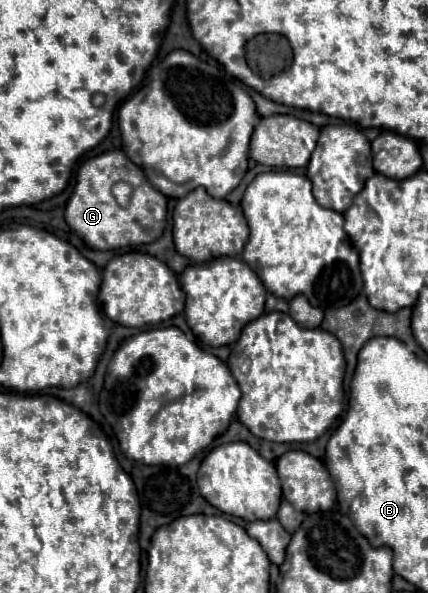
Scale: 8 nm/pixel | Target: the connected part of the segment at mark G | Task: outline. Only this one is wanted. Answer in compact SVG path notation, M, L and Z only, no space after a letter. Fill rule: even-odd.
M110 151L98 157L88 159L78 175L76 175L76 187L72 197L66 203L66 223L72 231L76 231L92 249L98 251L110 251L120 249L128 245L144 245L156 241L166 227L166 209L168 199L156 191L148 179L144 179L144 173L140 167L136 167L122 151ZM118 181L126 181L134 187L130 205L124 209L116 203L112 197L112 185Z

